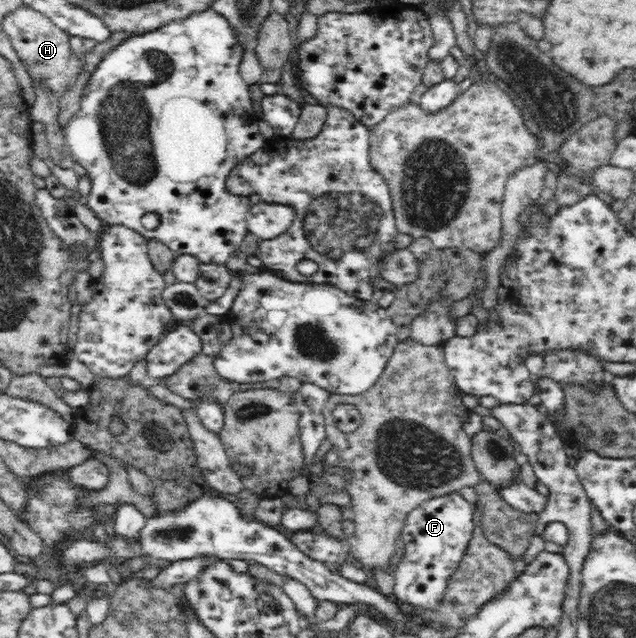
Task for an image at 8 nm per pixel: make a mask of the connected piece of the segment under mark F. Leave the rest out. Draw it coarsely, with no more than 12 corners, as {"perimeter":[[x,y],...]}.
{"perimeter":[[458,492],[410,513],[394,597],[431,608],[472,539]]}

